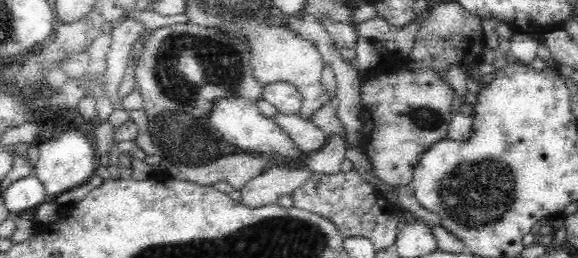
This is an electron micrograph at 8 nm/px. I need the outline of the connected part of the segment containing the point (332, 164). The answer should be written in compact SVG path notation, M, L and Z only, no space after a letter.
M333 134L326 136L325 145L304 157L305 163L313 174L333 174L340 170L345 159L347 143L343 136Z

